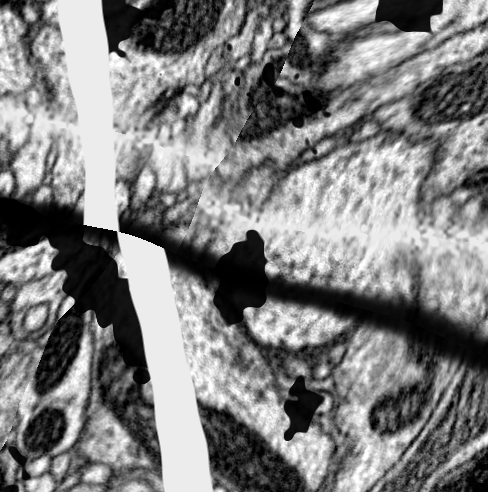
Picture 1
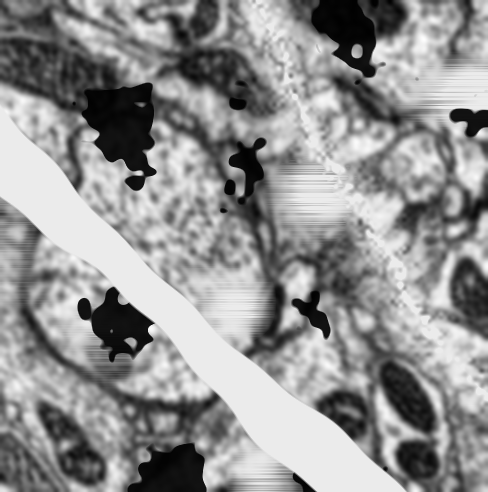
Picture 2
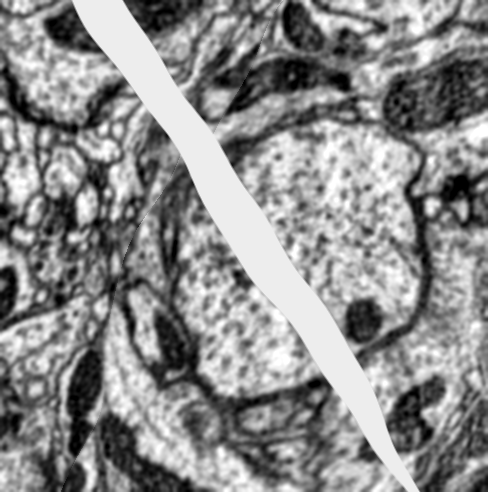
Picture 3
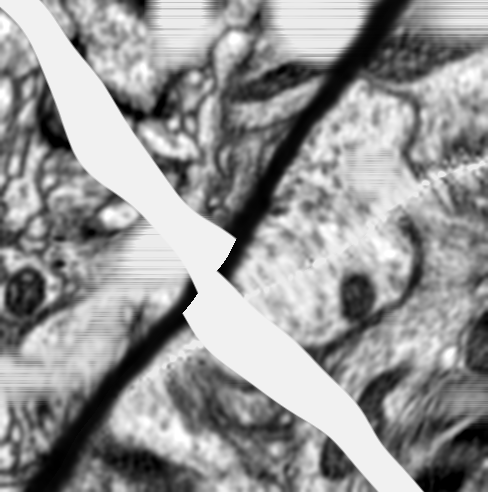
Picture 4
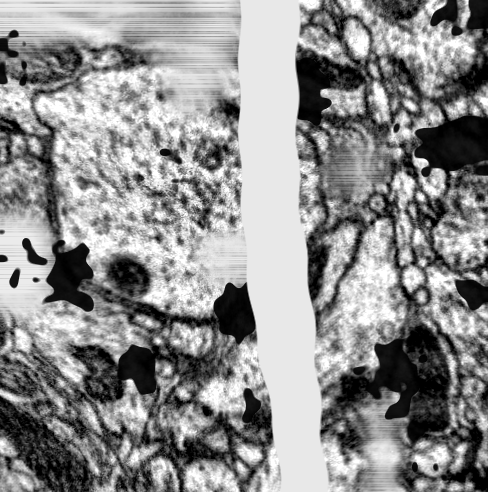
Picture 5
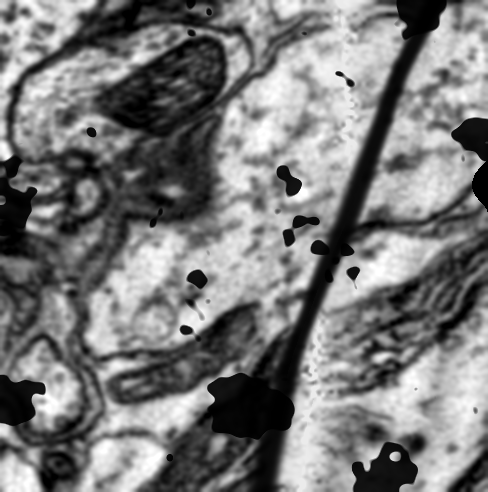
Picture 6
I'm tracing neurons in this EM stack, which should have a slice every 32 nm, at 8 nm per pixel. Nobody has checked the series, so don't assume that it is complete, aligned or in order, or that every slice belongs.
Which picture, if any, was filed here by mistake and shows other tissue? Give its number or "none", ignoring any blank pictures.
6

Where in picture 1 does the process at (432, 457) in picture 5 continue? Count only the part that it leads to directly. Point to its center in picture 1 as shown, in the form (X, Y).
(36, 490)

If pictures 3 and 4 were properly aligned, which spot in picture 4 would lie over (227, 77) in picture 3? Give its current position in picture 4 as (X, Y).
(254, 89)

